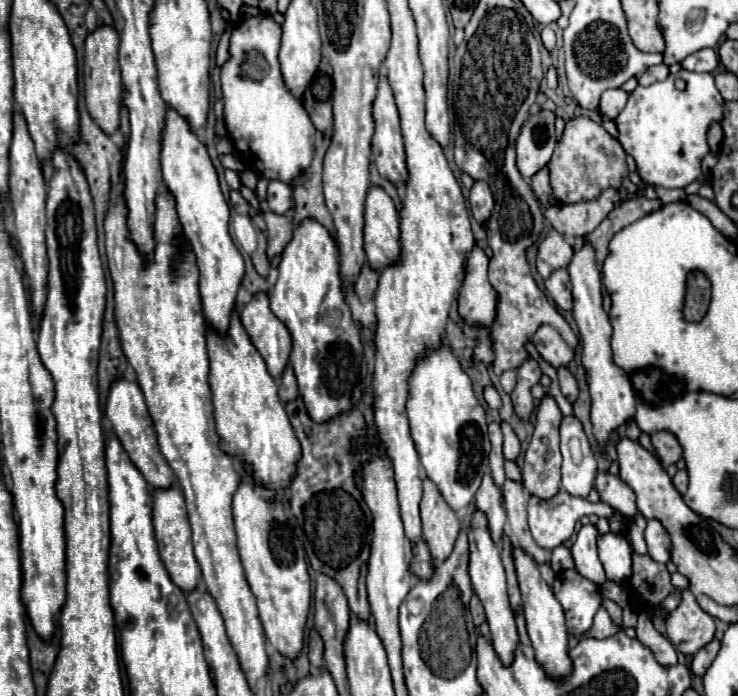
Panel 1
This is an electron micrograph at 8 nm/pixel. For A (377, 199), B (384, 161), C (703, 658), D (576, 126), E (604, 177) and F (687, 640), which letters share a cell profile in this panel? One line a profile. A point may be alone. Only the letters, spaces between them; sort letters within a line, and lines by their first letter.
A
B
C
D E
F

